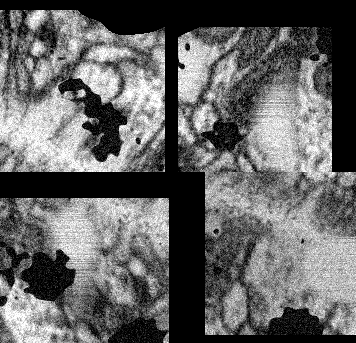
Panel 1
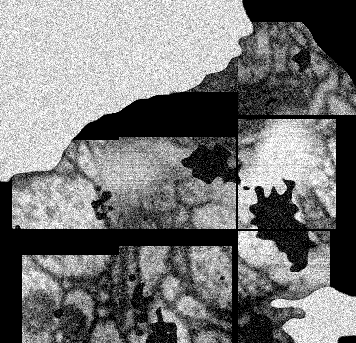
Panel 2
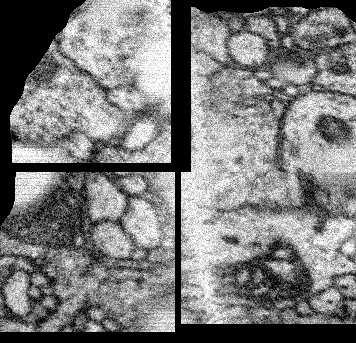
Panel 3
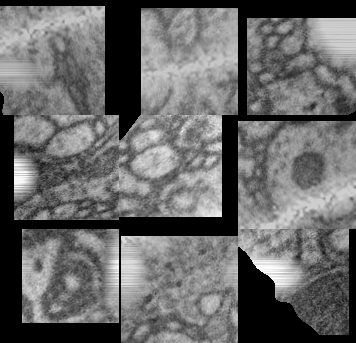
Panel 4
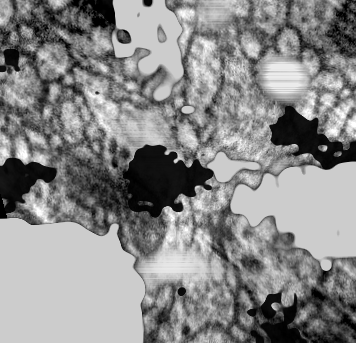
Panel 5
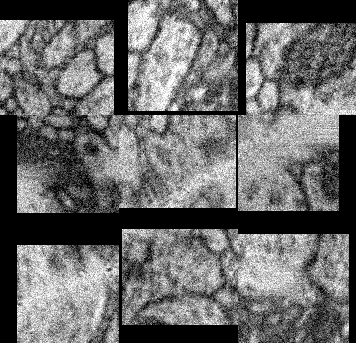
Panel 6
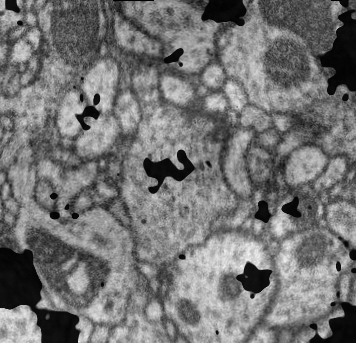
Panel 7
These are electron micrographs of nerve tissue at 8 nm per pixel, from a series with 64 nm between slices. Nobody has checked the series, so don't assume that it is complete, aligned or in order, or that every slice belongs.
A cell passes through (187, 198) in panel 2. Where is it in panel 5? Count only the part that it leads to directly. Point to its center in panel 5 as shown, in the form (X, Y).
(158, 122)

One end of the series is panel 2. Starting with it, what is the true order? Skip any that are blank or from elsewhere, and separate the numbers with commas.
2, 1, 6, 5, 7, 3, 4

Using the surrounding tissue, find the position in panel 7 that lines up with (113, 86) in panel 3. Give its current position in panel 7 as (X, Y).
(224, 57)

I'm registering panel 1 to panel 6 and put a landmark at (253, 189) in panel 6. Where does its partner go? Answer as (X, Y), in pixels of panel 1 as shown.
(288, 261)

